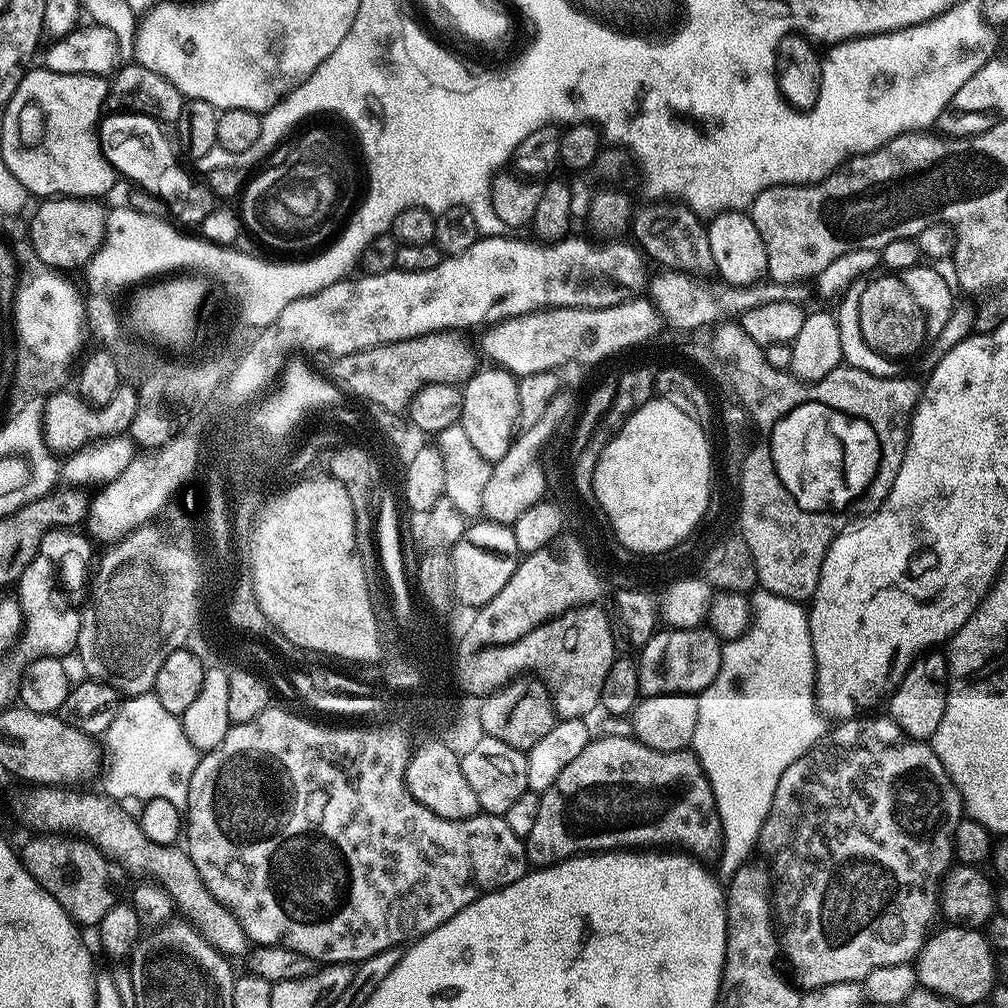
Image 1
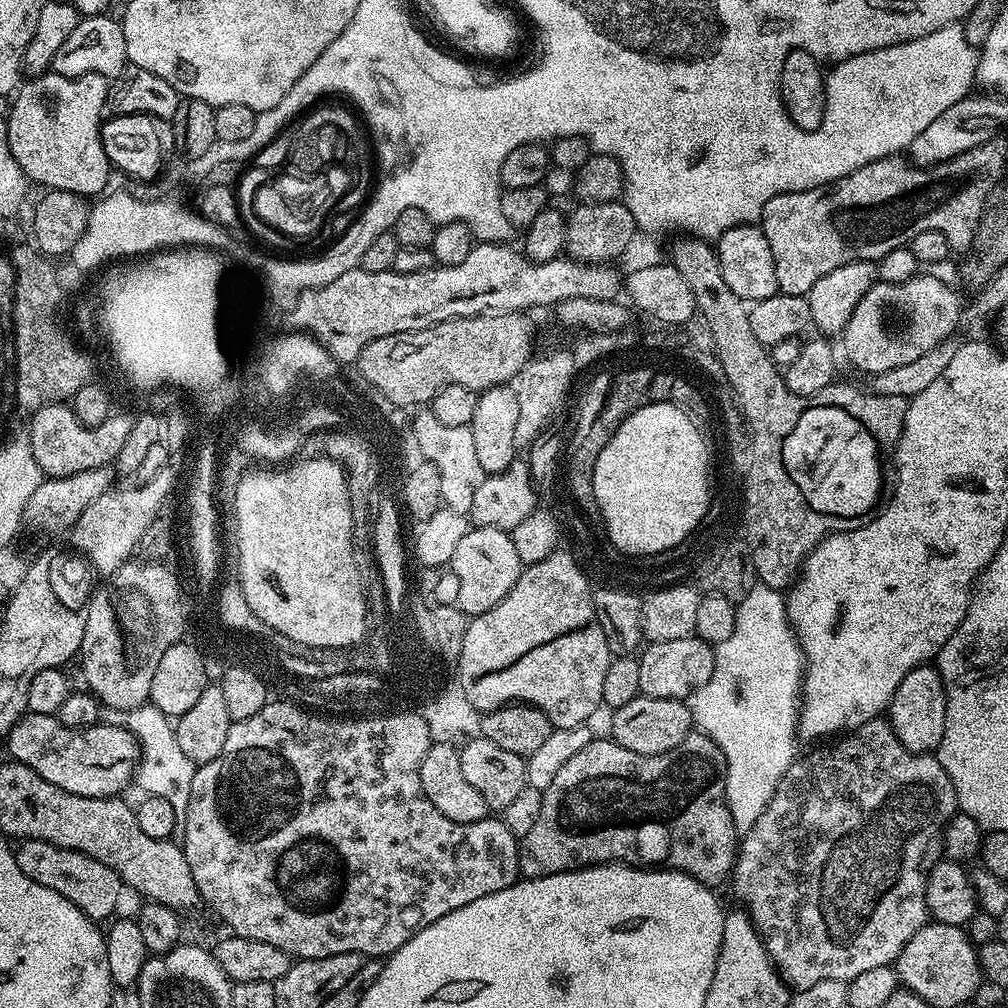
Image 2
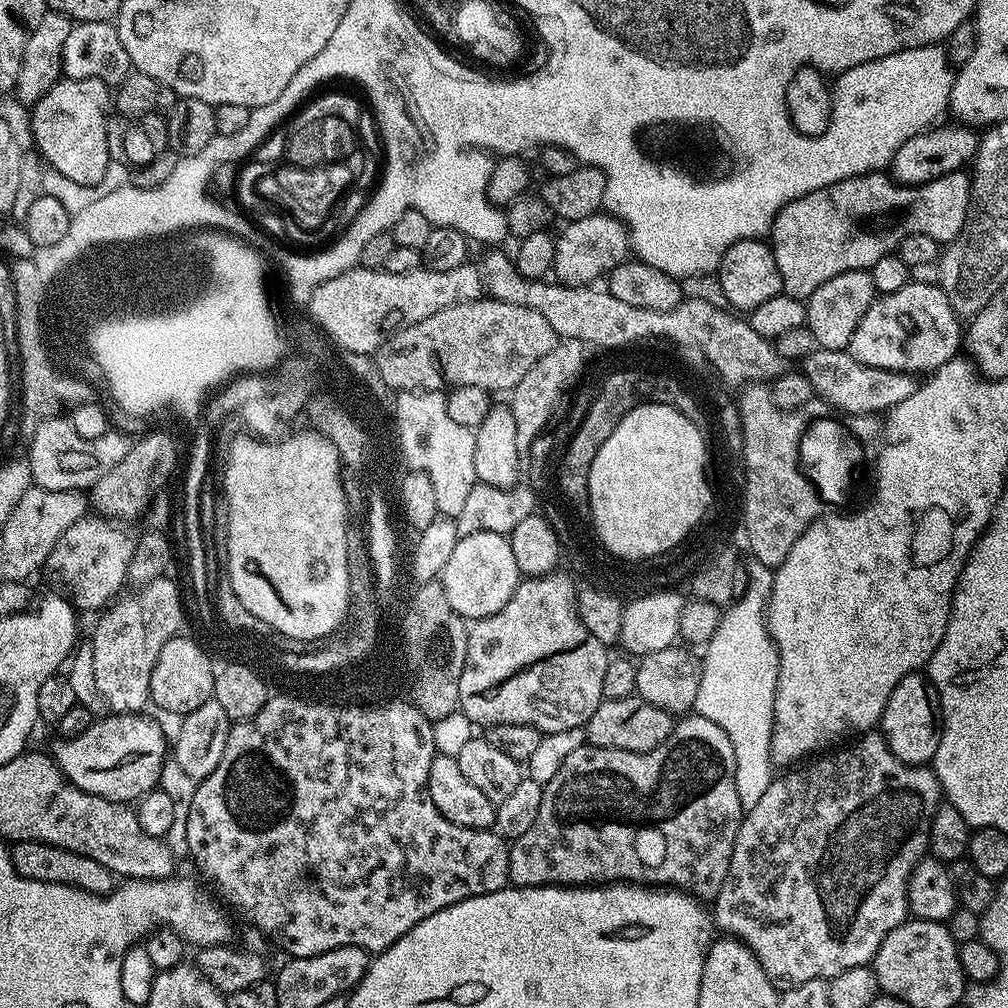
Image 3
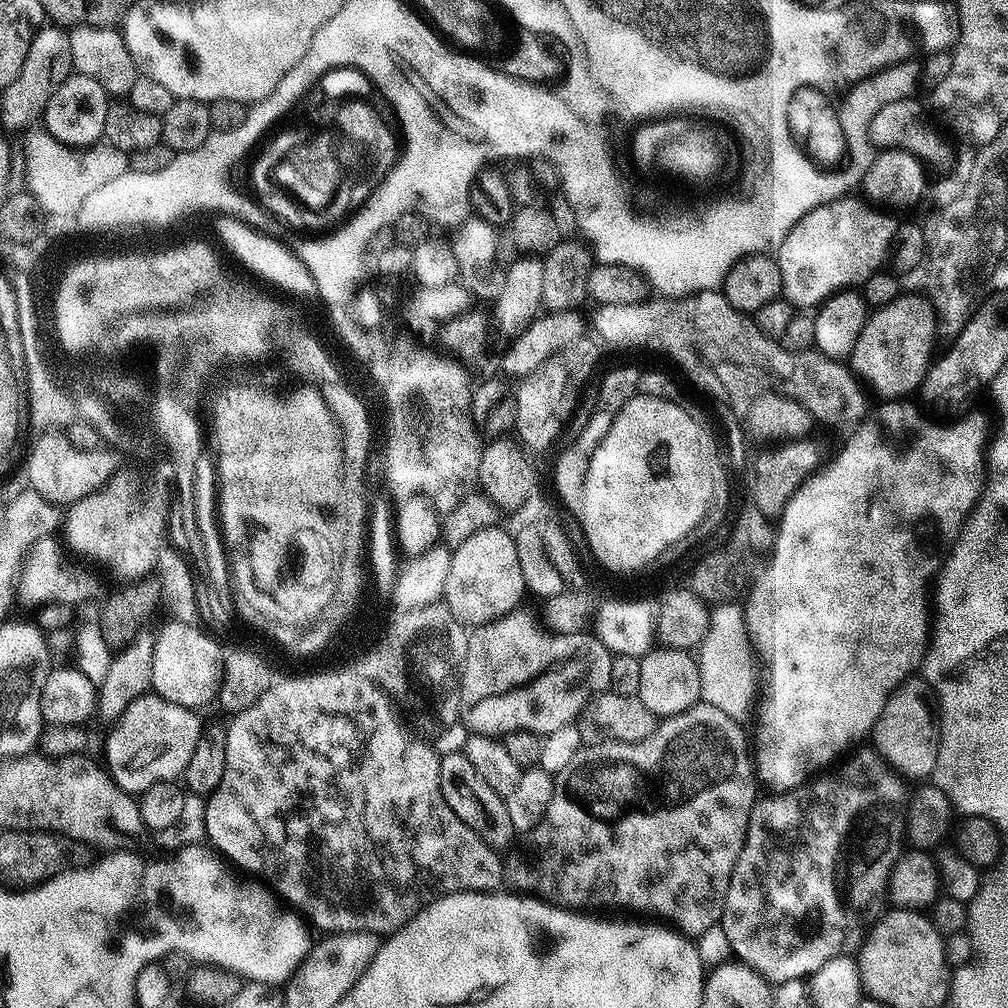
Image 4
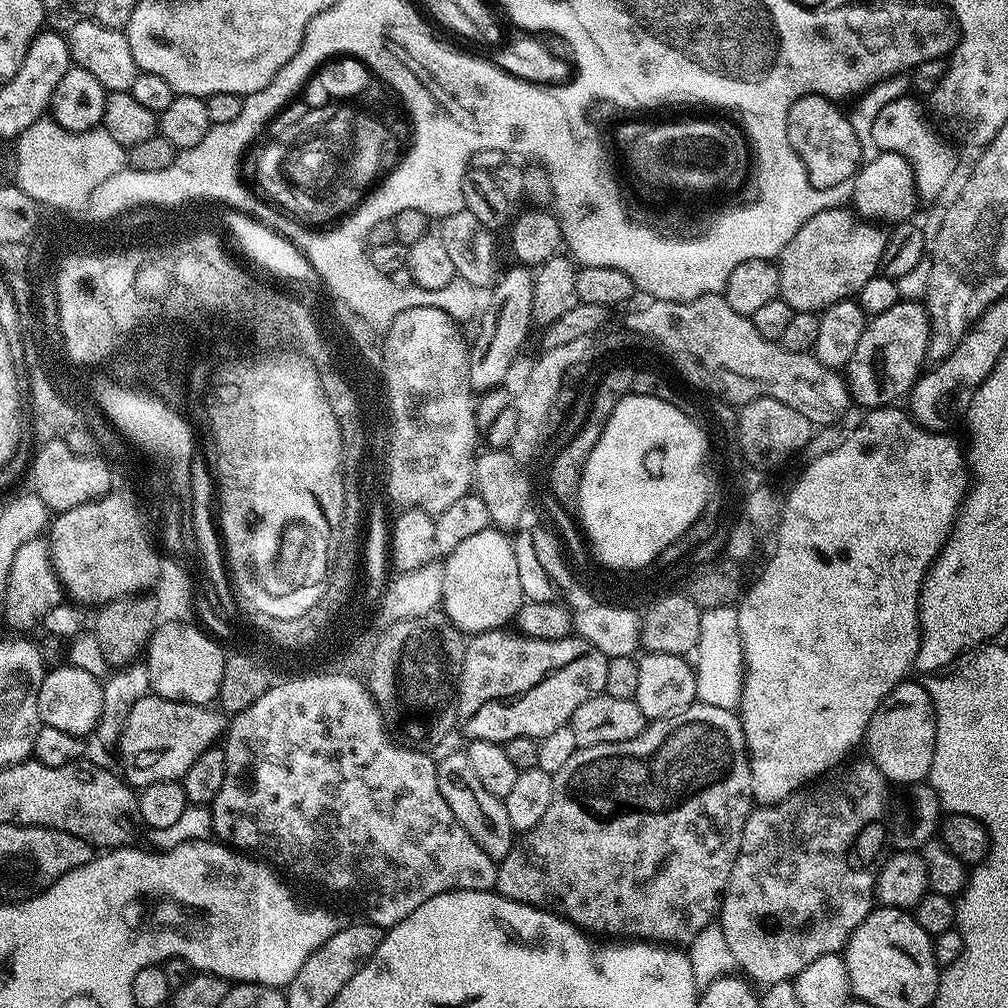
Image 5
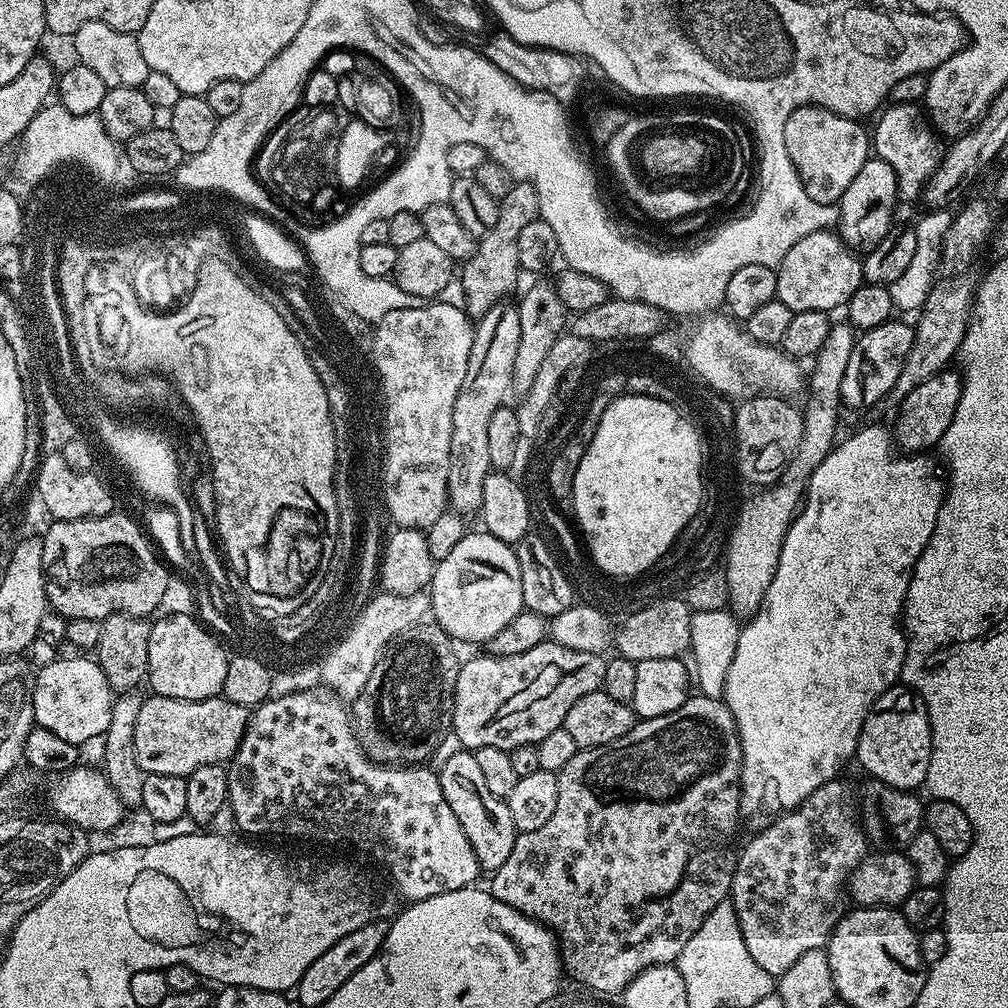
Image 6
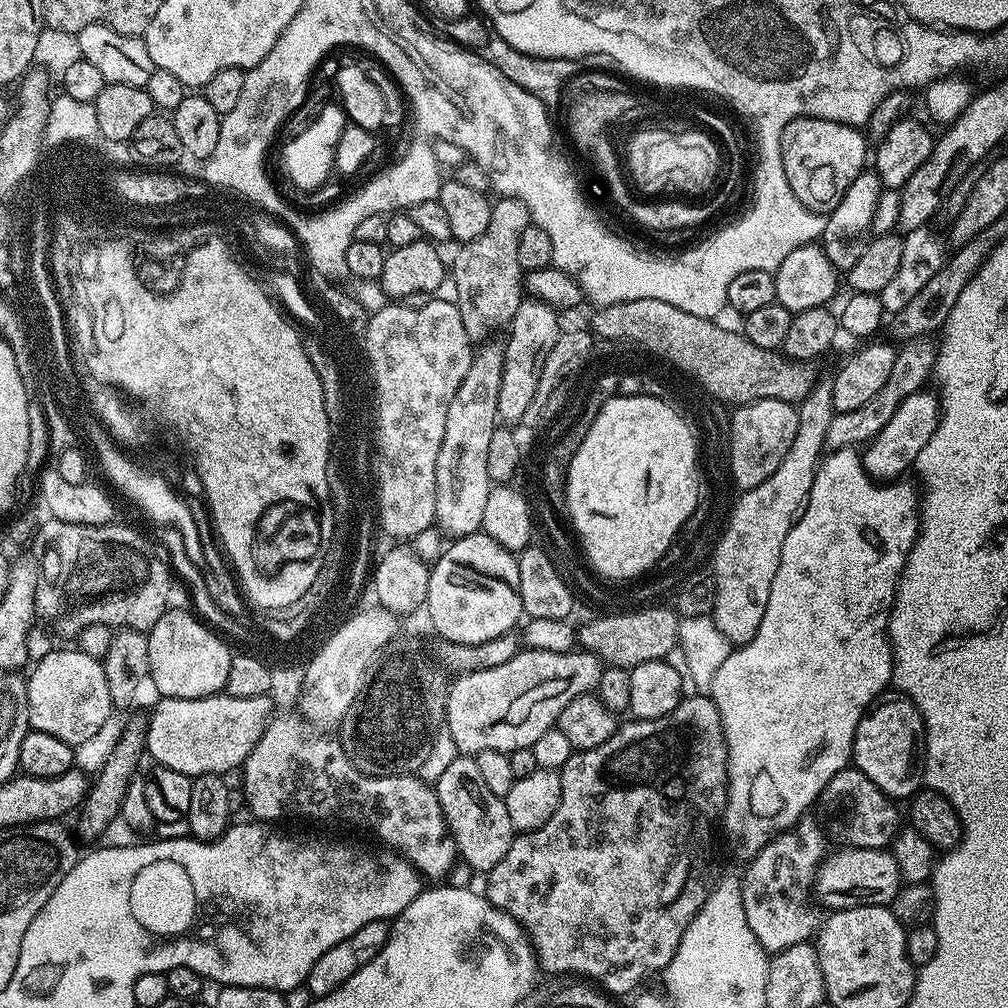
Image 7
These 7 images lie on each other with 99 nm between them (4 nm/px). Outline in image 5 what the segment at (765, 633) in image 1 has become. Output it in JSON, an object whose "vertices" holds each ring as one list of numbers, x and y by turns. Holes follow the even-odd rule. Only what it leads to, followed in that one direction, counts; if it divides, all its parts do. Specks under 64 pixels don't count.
{"vertices":[[707,608,700,613,700,637,694,649,694,667,696,670,696,695,699,703,730,708,733,710,740,707,740,695,744,689,744,647,738,630,737,609,730,608]]}

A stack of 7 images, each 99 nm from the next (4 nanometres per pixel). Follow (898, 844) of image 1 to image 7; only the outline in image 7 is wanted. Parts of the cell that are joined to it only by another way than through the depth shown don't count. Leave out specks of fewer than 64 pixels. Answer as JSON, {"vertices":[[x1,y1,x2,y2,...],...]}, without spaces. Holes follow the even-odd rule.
{"vertices":[[805,818,793,828,770,841,756,857,747,861,744,880,740,884,746,910,746,922,764,951,775,954,795,944,813,939,818,916,804,906,814,886,816,869,826,855,826,833,815,819]]}

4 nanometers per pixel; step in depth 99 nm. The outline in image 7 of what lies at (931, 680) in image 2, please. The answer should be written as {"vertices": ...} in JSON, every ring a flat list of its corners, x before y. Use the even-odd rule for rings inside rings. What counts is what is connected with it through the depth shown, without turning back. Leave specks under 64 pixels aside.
{"vertices":[[899,694,881,696,858,722,851,763,887,796,915,796,924,779,924,720,914,702]]}

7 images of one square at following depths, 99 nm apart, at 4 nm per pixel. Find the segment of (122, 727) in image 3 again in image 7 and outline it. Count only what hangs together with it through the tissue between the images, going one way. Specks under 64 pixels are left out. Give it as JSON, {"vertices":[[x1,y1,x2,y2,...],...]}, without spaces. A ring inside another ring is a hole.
{"vertices":[[217,694,198,698,197,700,157,699,152,718,146,722,146,752,153,756,156,764,166,766,170,770,178,770,178,774,186,774,193,778,206,774,229,774,243,765,244,759,254,750,254,746,262,738,273,719,271,695,258,698,234,698,227,694]]}

